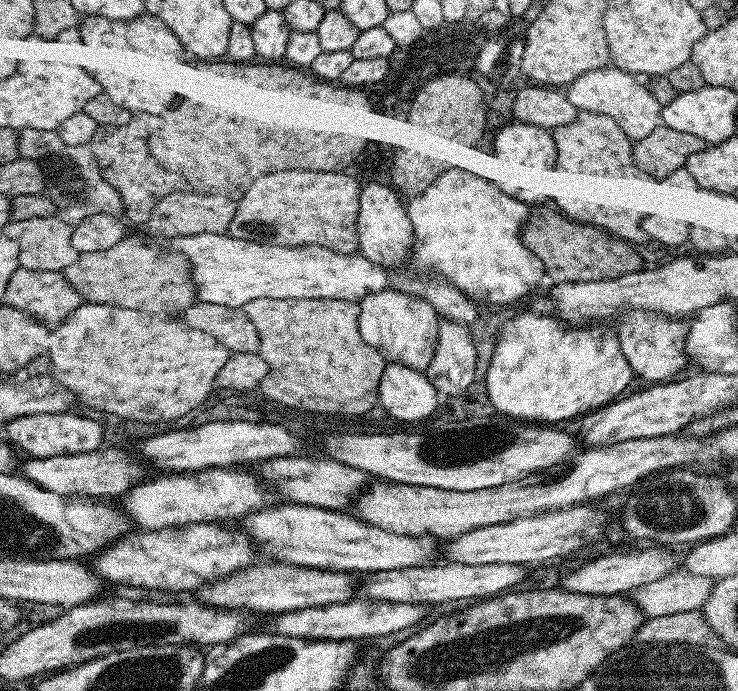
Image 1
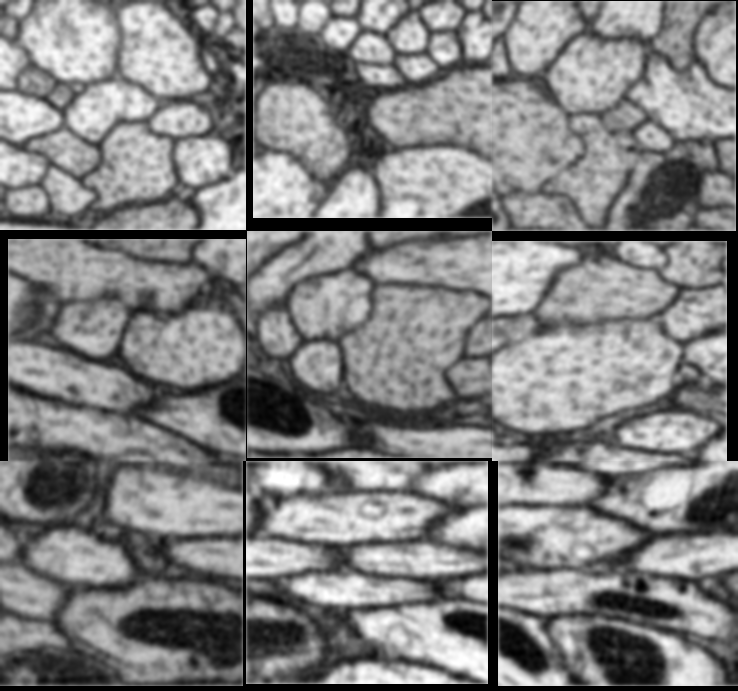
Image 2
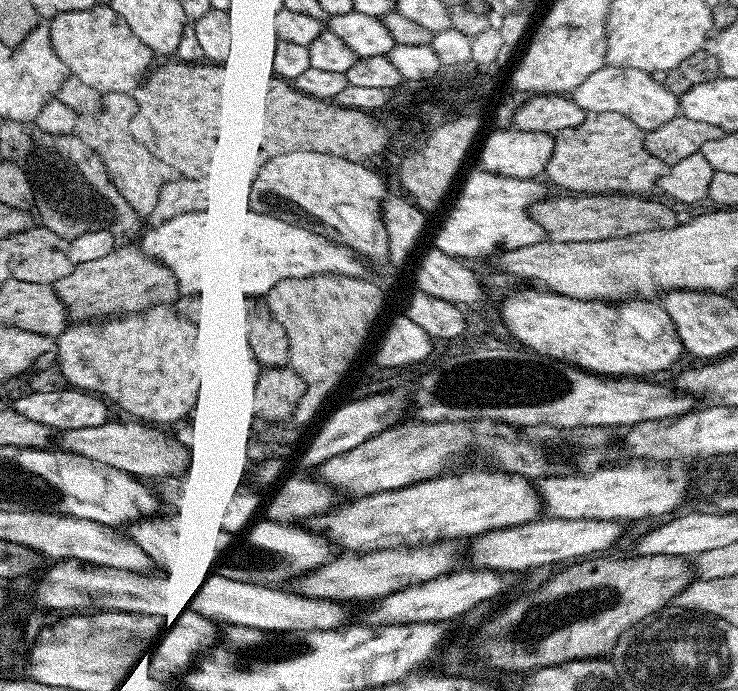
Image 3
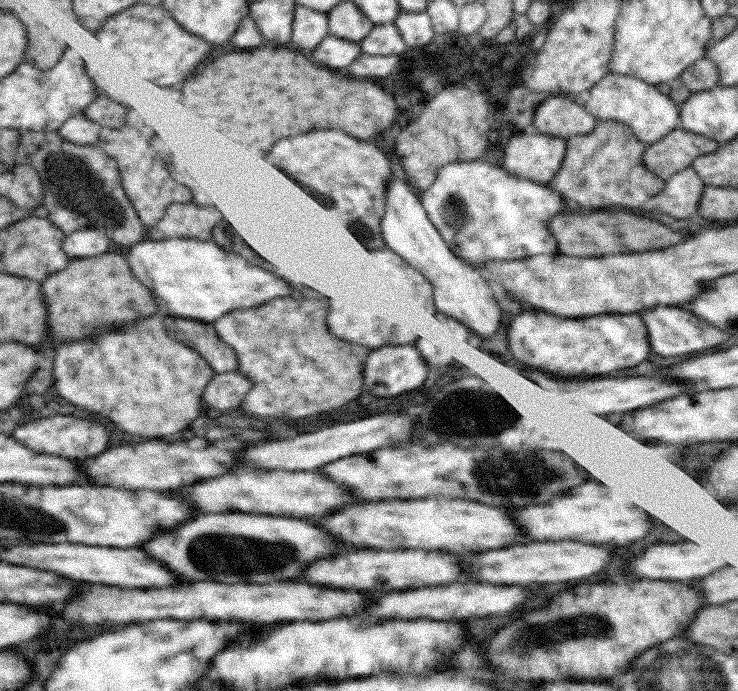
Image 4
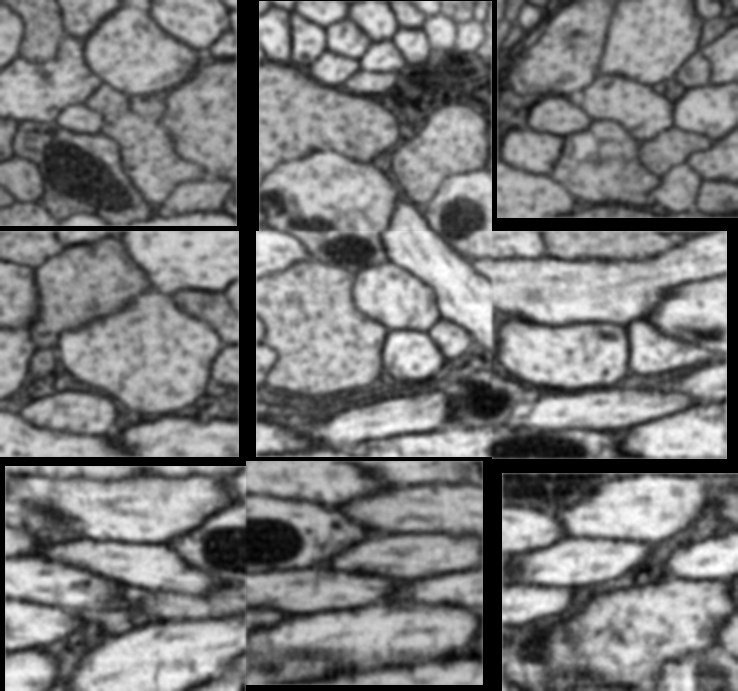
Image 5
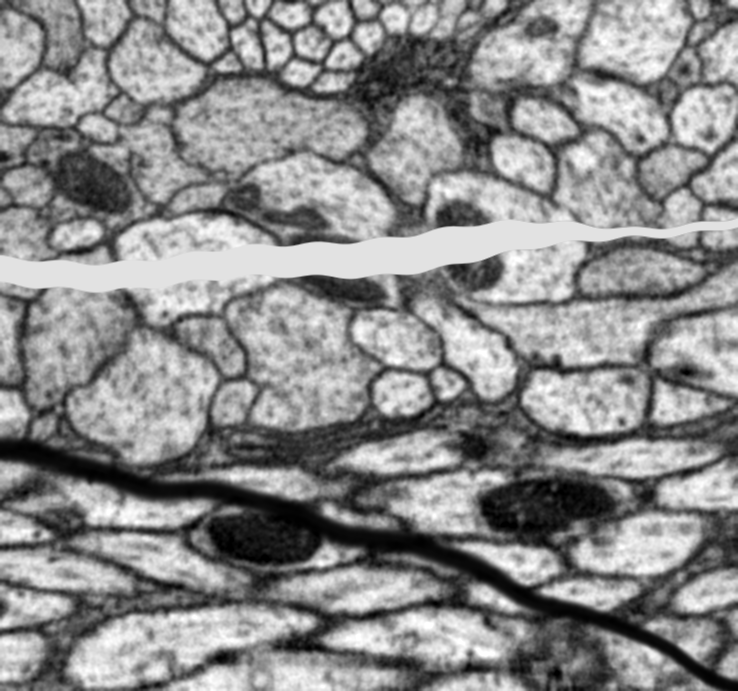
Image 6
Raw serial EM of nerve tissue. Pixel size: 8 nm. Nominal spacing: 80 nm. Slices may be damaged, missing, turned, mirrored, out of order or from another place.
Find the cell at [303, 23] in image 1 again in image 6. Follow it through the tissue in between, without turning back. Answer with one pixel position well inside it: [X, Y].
[295, 15]

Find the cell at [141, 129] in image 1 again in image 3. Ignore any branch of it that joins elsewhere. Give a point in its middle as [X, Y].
[138, 173]

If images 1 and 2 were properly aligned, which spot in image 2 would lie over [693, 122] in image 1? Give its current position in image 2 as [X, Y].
[32, 123]

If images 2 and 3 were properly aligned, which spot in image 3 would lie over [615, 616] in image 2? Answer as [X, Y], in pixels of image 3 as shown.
[135, 611]

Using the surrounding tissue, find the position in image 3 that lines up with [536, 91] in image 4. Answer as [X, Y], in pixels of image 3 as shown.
[518, 92]

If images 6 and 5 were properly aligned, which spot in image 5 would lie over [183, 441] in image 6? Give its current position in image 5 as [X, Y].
[182, 393]

